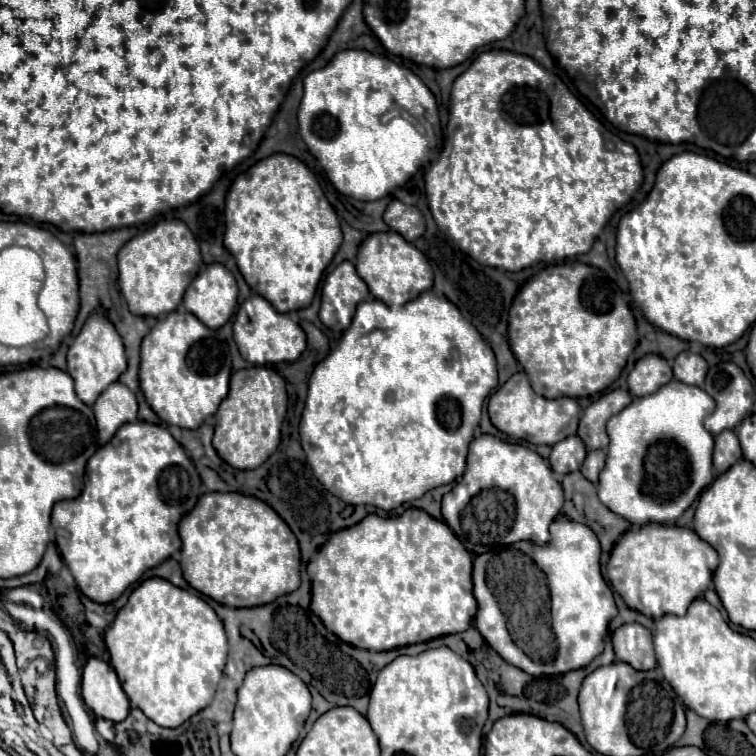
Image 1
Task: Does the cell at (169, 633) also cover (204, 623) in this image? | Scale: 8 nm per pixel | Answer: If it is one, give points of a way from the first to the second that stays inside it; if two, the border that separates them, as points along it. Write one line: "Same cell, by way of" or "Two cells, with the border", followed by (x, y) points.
Same cell, by way of (190, 635)

